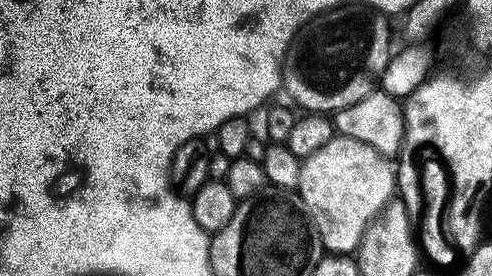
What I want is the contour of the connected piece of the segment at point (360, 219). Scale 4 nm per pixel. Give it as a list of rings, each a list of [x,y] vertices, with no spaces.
[[[333,135],[327,146],[301,161],[296,191],[313,222],[322,245],[333,254],[353,254],[370,224],[394,199],[393,168],[390,157],[379,154],[367,142]]]

